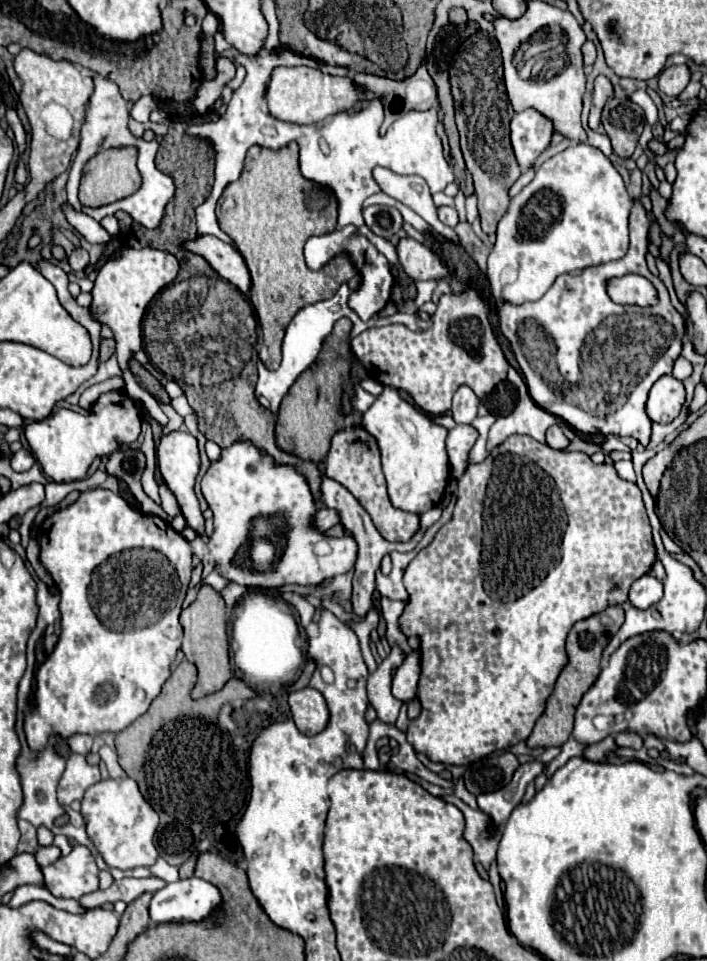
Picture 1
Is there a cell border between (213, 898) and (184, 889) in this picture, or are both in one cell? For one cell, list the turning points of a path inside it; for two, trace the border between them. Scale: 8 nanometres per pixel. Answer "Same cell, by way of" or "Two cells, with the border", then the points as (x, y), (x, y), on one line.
Same cell, by way of (201, 895), (191, 899), (181, 897)

